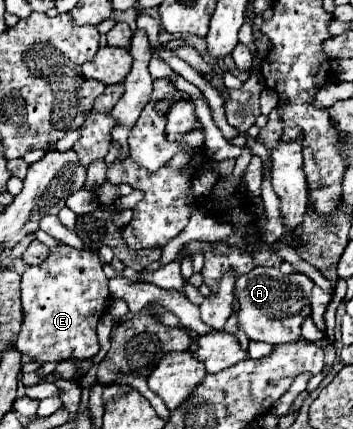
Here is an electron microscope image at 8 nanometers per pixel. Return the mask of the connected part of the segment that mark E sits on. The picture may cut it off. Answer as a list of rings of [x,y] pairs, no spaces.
[[[68,245],[50,249],[50,257],[38,267],[28,267],[22,275],[22,331],[16,349],[32,361],[90,359],[100,350],[96,325],[106,309],[108,277],[102,271],[96,253],[78,251]]]

